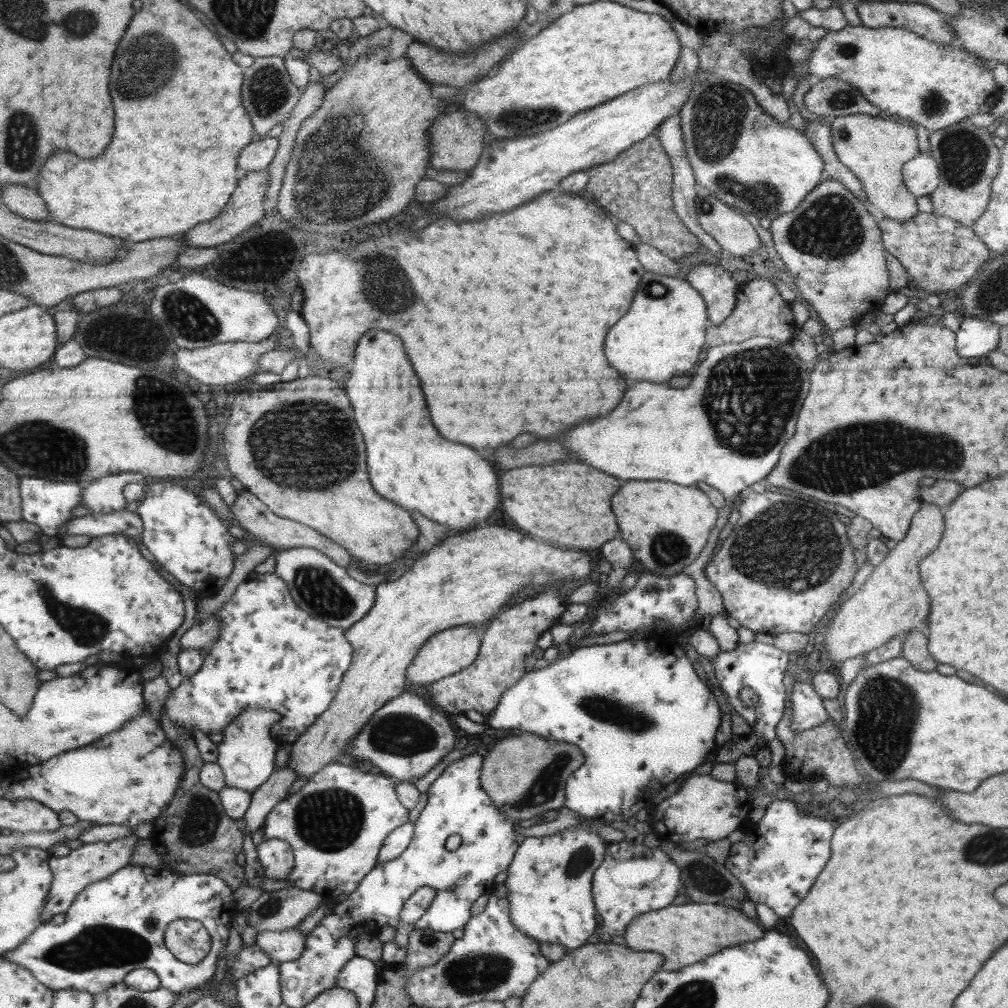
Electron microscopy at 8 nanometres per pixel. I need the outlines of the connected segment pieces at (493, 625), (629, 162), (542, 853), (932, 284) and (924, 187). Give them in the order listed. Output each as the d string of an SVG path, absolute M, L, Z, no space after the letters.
M550 587L538 593L536 598L504 608L488 624L481 639L478 658L459 673L451 674L431 684L433 704L440 706L439 709L446 714L457 715L464 714L467 710L477 710L486 718L490 717L505 690L522 678L526 670L524 662L526 657L532 654L537 640L542 633L558 622L560 614L566 610L567 605L567 600L560 596L559 591Z
M655 133L623 150L612 162L588 167L586 171L589 181L585 190L592 194L594 202L616 221L631 224L644 244L657 248L674 262L696 252L701 245L674 210L671 158Z
M586 825L570 827L562 833L542 837L525 837L513 861L507 868L508 876L504 885L507 888L512 924L517 929L536 939L538 943L551 942L565 946L566 950L580 948L588 938L595 938L596 907L593 899L593 875L604 860L608 842L598 832Z
M875 208L872 215L880 227L884 248L898 259L909 279L930 294L962 291L991 259L990 249L973 229L951 218L918 211L909 221L900 222Z
M919 152L912 160L904 163L903 181L915 196L928 196L939 185L939 166L930 154Z

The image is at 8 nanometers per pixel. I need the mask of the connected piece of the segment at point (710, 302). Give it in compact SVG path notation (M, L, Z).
M702 264L687 274L686 281L702 296L711 324L722 324L736 305L739 284L732 278L728 264Z

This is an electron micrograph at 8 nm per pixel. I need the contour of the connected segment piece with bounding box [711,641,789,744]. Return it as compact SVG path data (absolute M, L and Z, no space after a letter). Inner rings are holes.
M752 641L750 643L738 643L731 651L720 651L711 662L714 666L716 680L721 689L726 692L730 704L750 725L751 733L759 734L766 740L766 744L777 737L776 729L784 716L784 700L786 700L786 689L784 689L784 672L788 666L788 653L776 648L773 644ZM748 686L759 696L760 701L756 707L748 707L738 697L738 692Z

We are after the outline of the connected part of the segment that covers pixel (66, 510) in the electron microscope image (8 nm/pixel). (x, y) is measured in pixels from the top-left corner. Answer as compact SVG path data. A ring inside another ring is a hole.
M19 477L19 489L21 494L21 513L23 520L40 526L41 534L59 538L60 544L67 534L63 526L72 518L70 512L81 505L82 484L78 482L54 482L42 480L42 478Z

